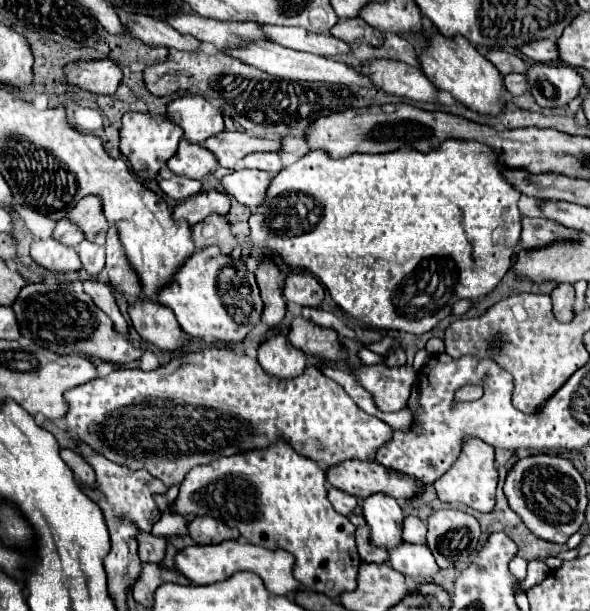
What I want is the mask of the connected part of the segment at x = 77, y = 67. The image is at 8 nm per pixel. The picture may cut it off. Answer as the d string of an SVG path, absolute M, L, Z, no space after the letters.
M112 60L74 62L64 68L68 82L94 94L114 94L122 82L122 70Z

